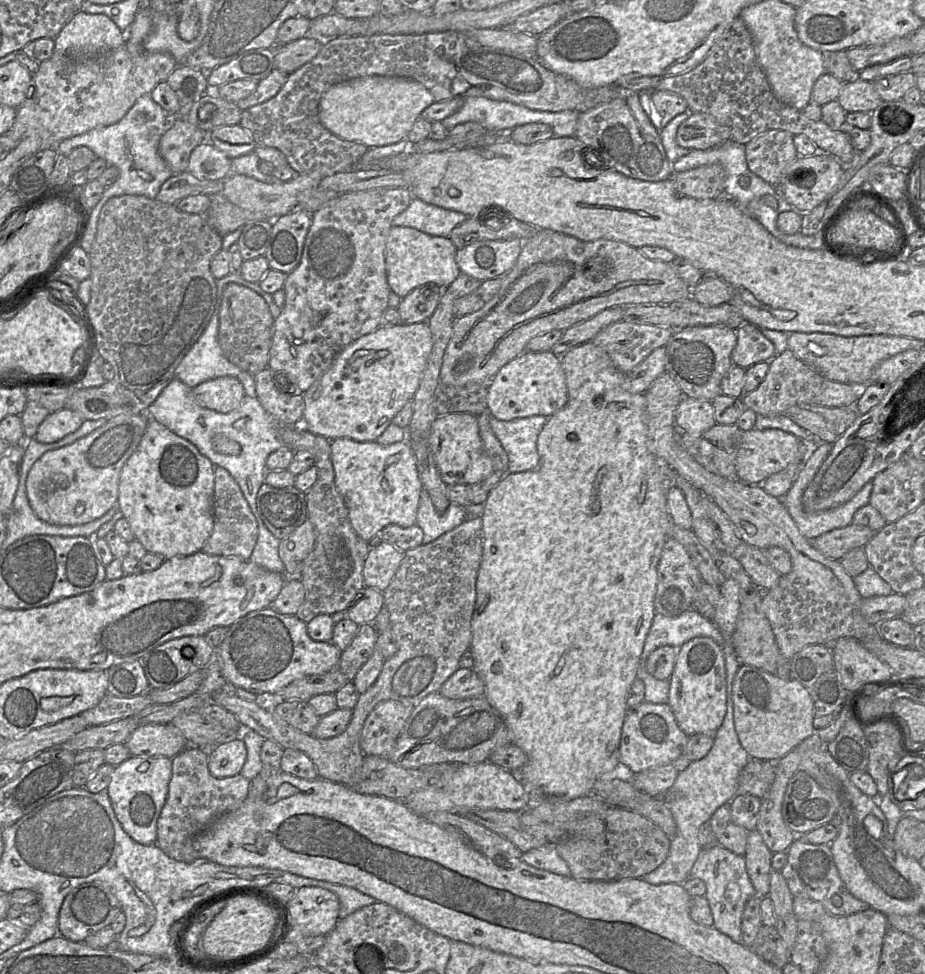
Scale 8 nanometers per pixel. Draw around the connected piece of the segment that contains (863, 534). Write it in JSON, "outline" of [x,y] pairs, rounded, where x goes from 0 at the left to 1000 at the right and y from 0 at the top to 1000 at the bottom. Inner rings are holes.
{"outline":[[[920,537],[915,541],[902,543],[876,555],[891,571],[908,575],[919,565],[934,562],[946,547],[938,541]]]}

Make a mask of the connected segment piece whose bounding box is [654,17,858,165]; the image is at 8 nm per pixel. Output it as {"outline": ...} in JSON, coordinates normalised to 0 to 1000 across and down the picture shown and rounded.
{"outline":[[[800,17],[783,31],[759,64],[737,76],[714,80],[707,92],[735,98],[742,103],[746,116],[769,118],[783,145],[806,149],[822,137],[842,132],[857,139],[871,139],[881,147],[884,155],[899,159],[910,169],[919,168],[928,158],[912,134],[902,133],[889,123],[872,121],[866,113],[846,106],[838,99],[821,66],[813,35]]]}

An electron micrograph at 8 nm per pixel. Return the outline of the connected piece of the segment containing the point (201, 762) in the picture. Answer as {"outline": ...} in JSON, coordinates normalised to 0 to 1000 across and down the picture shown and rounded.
{"outline":[[[202,766],[186,778],[186,797],[182,808],[179,823],[170,843],[169,868],[183,880],[205,886],[217,881],[210,871],[211,860],[222,853],[238,838],[257,831],[268,816],[271,802],[259,794],[243,799],[231,798],[225,790],[226,770],[213,766]]]}

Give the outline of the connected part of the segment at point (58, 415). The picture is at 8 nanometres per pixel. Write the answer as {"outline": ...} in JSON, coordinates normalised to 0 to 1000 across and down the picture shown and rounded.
{"outline":[[[74,419],[56,423],[41,438],[38,451],[44,455],[64,453],[85,440],[91,432],[86,425]]]}

